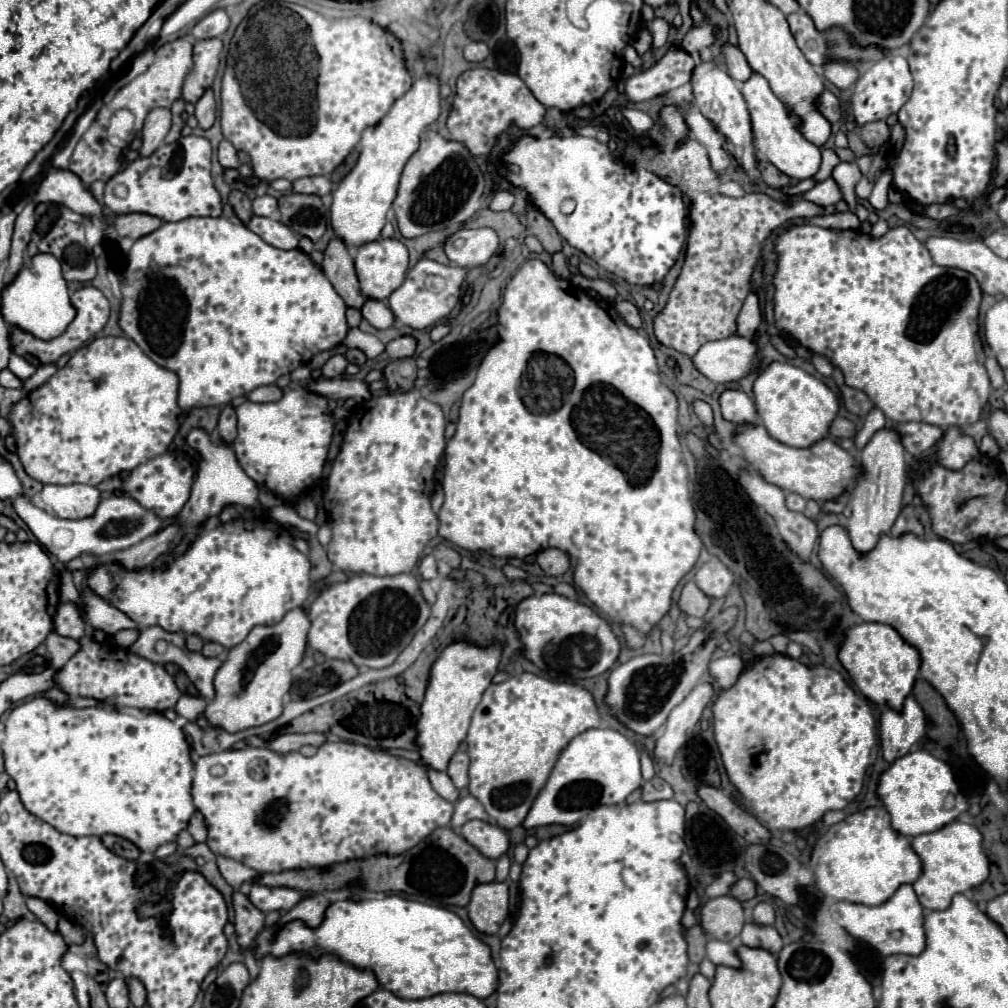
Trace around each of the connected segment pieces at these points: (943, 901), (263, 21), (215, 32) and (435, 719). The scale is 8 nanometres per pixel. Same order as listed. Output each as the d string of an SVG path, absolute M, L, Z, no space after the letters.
M953 821L939 831L913 837L911 845L923 863L923 873L913 883L913 889L927 911L947 909L955 893L979 887L989 877L989 861L981 849L981 833L975 825Z
M261 1L231 39L221 87L221 131L237 151L249 153L253 175L261 181L329 175L359 143L361 131L377 125L411 85L401 43L391 31L363 17L327 19L295 3Z
M215 9L191 29L191 35L195 39L213 39L223 35L227 27L229 27L229 15L225 13L225 9Z
M457 641L445 647L441 657L431 669L431 679L427 685L425 701L421 703L421 719L417 721L417 743L421 751L421 765L429 765L437 771L445 771L449 759L459 749L459 743L465 739L471 715L481 701L483 691L491 685L493 675L501 659L501 645L495 643L487 649Z

